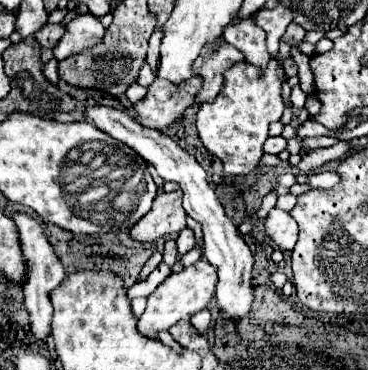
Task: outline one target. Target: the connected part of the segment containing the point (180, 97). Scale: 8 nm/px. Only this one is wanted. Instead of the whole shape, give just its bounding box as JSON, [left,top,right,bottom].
[135,76,201,130]

